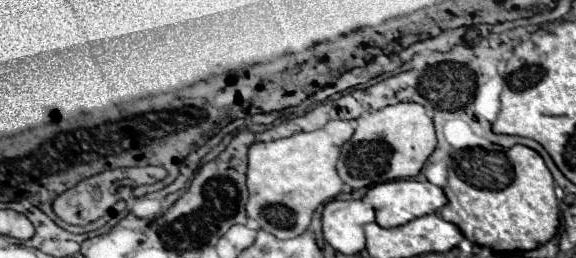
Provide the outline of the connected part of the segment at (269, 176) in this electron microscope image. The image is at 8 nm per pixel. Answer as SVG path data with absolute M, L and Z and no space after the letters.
M331 120L315 132L299 132L291 138L253 144L247 162L247 216L279 240L301 236L309 228L315 208L343 190L335 162L341 154L341 144L351 136L353 124L349 120Z

